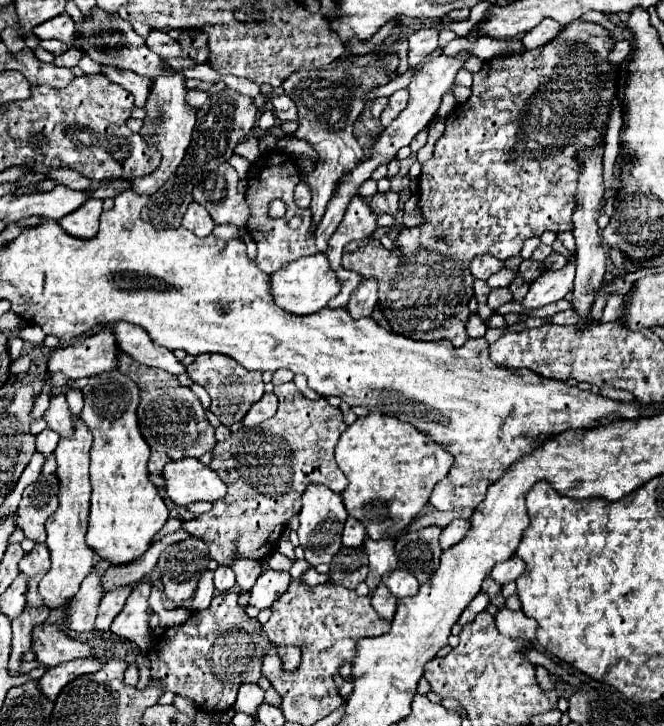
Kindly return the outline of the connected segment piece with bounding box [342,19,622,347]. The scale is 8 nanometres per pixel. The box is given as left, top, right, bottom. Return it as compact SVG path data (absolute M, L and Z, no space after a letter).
M572 21L568 23L554 41L526 51L522 55L498 55L494 59L488 59L482 63L482 69L478 73L474 73L474 83L472 83L472 95L466 103L456 105L454 111L446 117L446 131L444 135L438 139L436 147L434 147L434 155L430 161L426 161L422 165L422 173L420 173L420 185L418 185L418 195L420 195L420 205L422 205L422 215L424 215L424 223L420 227L412 227L412 229L402 229L396 245L402 249L402 259L390 255L382 245L378 245L378 239L366 237L366 239L354 239L344 247L344 255L342 255L342 265L346 269L358 271L362 277L374 277L378 279L380 285L380 307L386 315L386 319L392 325L394 333L402 333L404 337L412 337L418 341L438 341L438 339L448 339L452 341L454 347L462 347L468 339L466 335L466 321L470 315L468 309L468 301L474 295L472 293L472 281L474 277L470 275L470 261L472 257L478 255L494 255L496 259L510 259L514 255L520 255L522 245L526 239L530 237L540 237L544 231L552 231L552 233L562 233L562 231L572 231L572 217L574 211L578 207L576 203L576 185L578 185L578 177L580 177L580 169L582 169L582 161L578 159L580 151L586 149L594 149L594 145L600 143L600 139L604 139L606 129L608 129L608 121L610 121L610 107L612 107L612 99L618 93L618 81L620 81L620 73L612 69L612 63L608 61L608 55L614 47L614 39L610 37L610 33L598 25L598 23L590 23L590 21Z

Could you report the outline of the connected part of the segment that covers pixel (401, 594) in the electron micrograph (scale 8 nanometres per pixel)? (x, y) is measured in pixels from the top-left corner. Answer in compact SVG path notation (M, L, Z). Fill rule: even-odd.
M396 569L396 571L392 571L390 575L384 575L382 583L384 583L398 599L416 595L416 593L418 593L418 587L420 587L420 583L416 581L416 577L410 575L408 571L402 571L402 569Z

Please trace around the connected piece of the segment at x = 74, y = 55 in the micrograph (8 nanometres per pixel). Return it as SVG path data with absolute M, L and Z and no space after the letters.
M72 47L72 49L68 49L66 53L62 53L60 57L56 57L54 63L56 63L58 67L62 67L62 65L64 65L64 67L74 67L78 61L80 61L80 51Z

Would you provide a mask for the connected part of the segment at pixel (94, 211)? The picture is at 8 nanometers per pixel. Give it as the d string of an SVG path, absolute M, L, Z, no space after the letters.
M90 197L86 199L86 203L82 203L82 207L78 207L78 211L72 211L70 215L62 217L58 223L62 225L62 229L74 237L80 239L90 239L98 233L98 219L102 215L102 199Z

